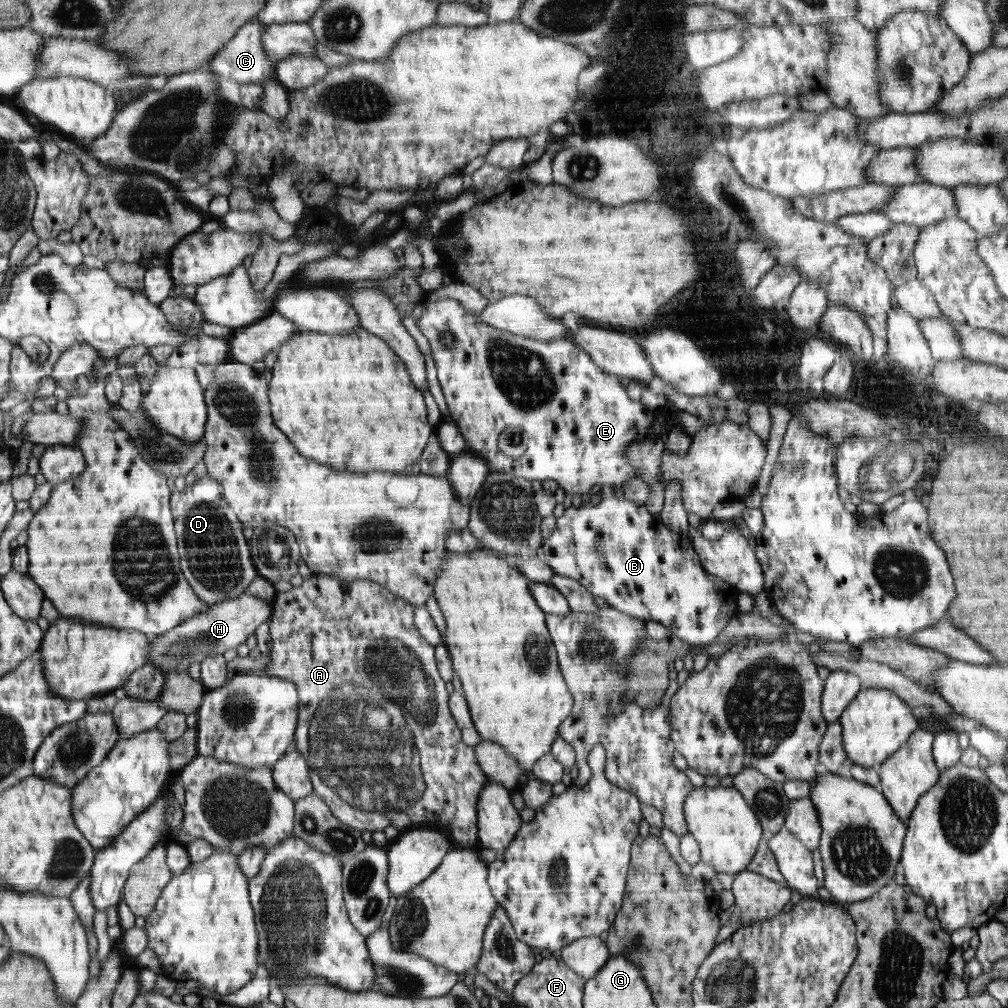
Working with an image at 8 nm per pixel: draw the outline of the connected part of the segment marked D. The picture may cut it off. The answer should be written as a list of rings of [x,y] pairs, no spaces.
[[[206,476],[204,480],[196,481],[192,487],[184,491],[174,490],[170,500],[174,524],[176,524],[177,549],[180,557],[180,566],[184,578],[188,580],[198,598],[208,606],[216,605],[226,599],[240,597],[256,578],[262,578],[254,566],[250,538],[246,538],[247,526],[240,522],[234,512],[233,506],[226,499],[225,490],[221,482]]]

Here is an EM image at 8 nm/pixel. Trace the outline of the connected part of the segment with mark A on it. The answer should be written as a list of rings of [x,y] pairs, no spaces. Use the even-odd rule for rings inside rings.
[[[313,571],[311,577],[303,580],[300,586],[294,586],[286,592],[278,591],[272,604],[273,612],[269,620],[272,650],[269,656],[270,662],[268,662],[264,674],[285,679],[297,686],[301,702],[300,710],[298,710],[297,734],[292,747],[298,750],[309,763],[309,778],[312,780],[313,794],[324,800],[331,813],[342,824],[359,831],[383,831],[387,826],[394,826],[400,830],[418,830],[420,826],[432,826],[450,834],[454,844],[458,844],[462,848],[479,847],[478,799],[487,788],[489,778],[475,758],[474,747],[468,746],[462,741],[460,729],[450,714],[448,692],[444,686],[445,680],[438,676],[438,670],[436,670],[436,648],[431,646],[418,632],[414,623],[414,605],[404,598],[400,600],[400,596],[380,583],[370,580],[344,582],[340,578],[332,578],[322,572]],[[374,746],[376,746],[376,758],[368,758],[370,752],[356,752],[356,750],[374,750]]]

